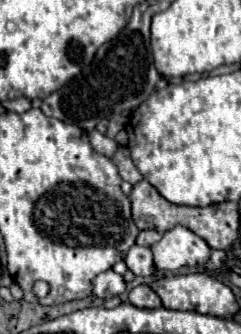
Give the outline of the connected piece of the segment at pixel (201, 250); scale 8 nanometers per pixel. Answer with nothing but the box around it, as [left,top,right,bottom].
[152,226,210,272]

